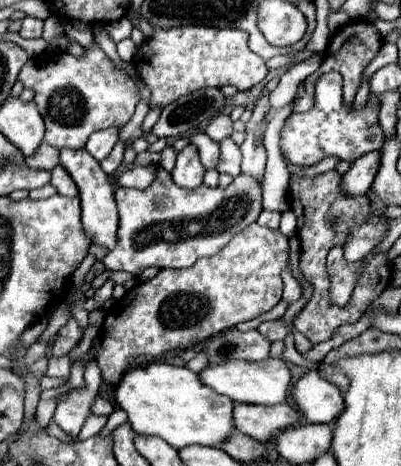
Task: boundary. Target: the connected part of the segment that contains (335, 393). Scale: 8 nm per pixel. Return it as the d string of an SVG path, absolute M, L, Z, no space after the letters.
M315 369L295 383L293 399L309 423L337 421L345 409L341 391Z

